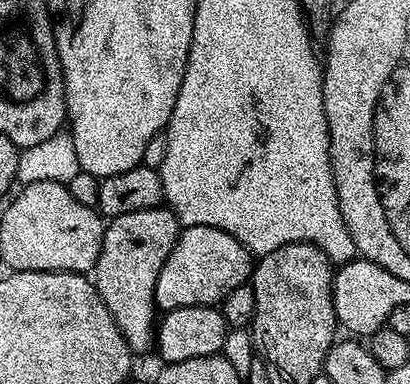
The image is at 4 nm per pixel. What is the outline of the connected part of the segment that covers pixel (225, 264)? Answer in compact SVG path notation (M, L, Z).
M187 226L179 233L178 242L172 248L164 268L160 268L154 305L159 311L165 312L185 306L212 306L221 303L222 299L228 296L228 292L232 292L232 288L240 288L251 281L255 265L255 259L246 249L246 245L228 236L228 232L220 232L220 228L211 226Z

